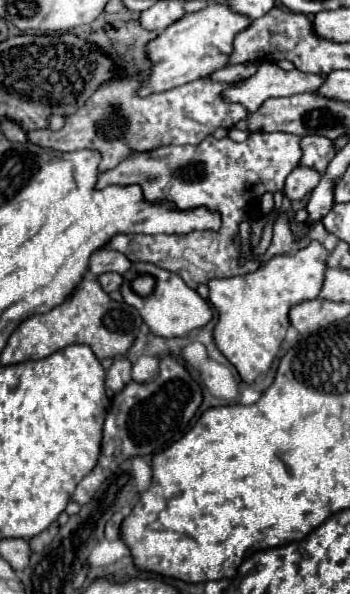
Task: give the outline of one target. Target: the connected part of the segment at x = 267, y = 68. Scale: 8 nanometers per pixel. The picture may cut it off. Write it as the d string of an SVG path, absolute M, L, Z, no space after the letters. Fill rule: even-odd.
M262 62L252 78L242 80L240 86L224 90L224 98L228 102L238 102L254 112L262 106L266 98L284 98L304 92L316 92L322 84L324 76L320 74L306 74L300 70L284 72L274 62Z

